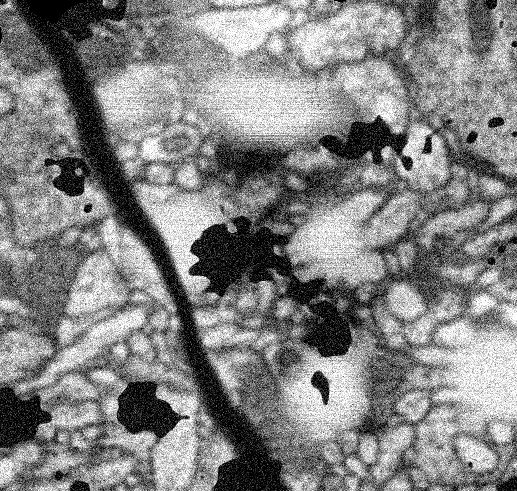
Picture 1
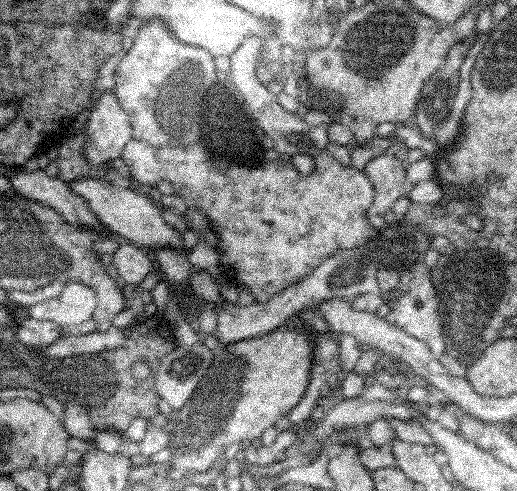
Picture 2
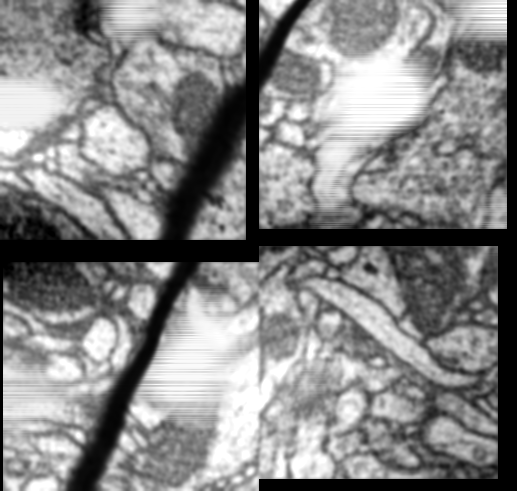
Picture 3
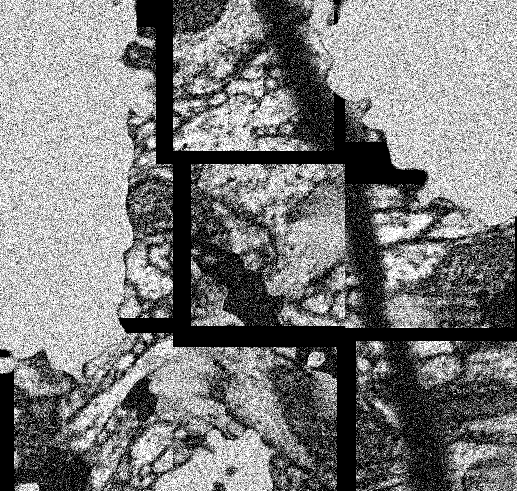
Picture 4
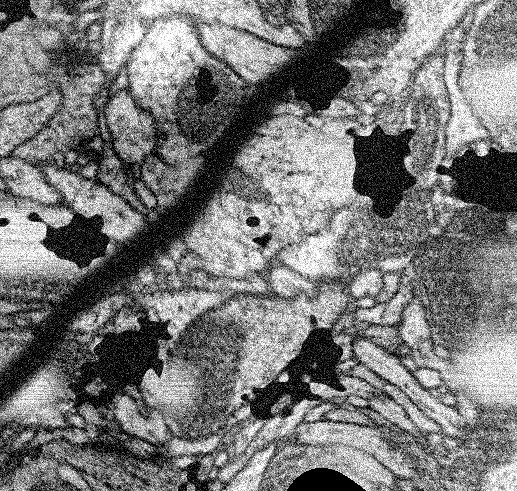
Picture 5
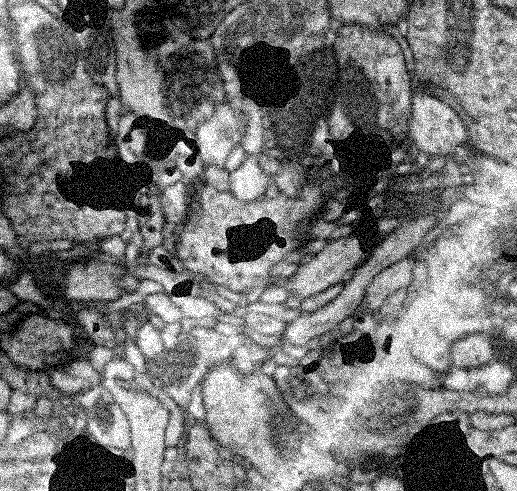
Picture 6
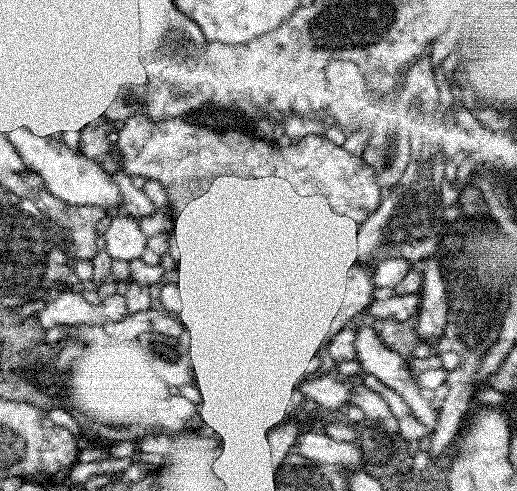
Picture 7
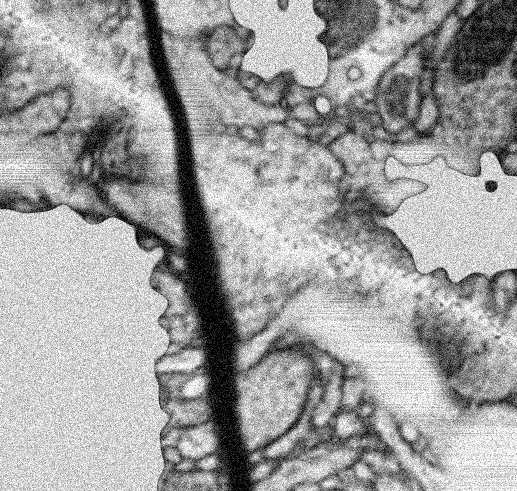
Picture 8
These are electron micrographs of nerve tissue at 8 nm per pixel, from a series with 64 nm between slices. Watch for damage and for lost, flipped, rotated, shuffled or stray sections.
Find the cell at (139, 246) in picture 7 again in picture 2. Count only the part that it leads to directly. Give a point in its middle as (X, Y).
(131, 263)

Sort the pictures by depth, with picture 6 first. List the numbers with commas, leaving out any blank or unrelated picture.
6, 1, 3, 2, 8, 4, 5, 7

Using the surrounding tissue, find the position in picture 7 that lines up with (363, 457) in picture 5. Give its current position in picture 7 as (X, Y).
(359, 478)

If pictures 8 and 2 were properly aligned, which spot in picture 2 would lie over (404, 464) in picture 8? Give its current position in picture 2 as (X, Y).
(416, 425)

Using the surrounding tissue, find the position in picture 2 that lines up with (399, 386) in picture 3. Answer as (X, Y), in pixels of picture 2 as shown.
(435, 415)

